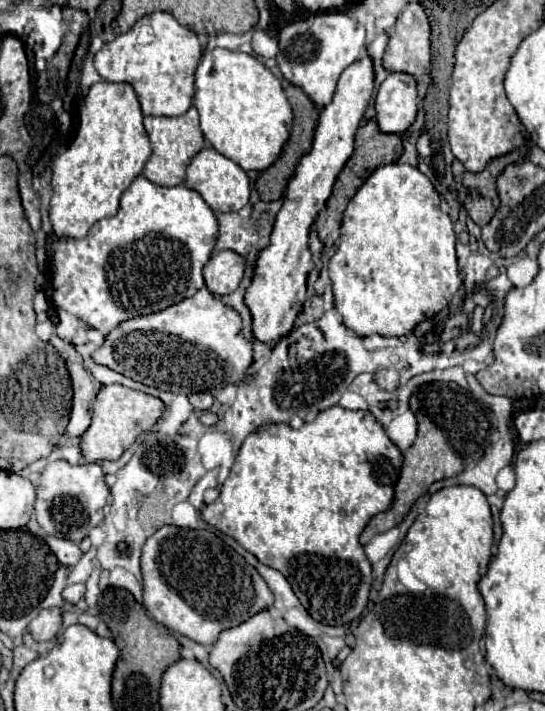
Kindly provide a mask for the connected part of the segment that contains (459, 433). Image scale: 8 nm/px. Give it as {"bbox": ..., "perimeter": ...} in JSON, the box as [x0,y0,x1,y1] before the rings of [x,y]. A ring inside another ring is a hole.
{"bbox":[360,374,492,546],"perimeter":[[[424,374],[422,378],[416,378],[416,382],[422,380],[424,384],[418,384],[410,396],[410,410],[414,412],[418,420],[418,438],[404,454],[402,472],[394,490],[394,502],[392,508],[376,514],[366,530],[360,536],[362,546],[366,546],[376,534],[382,534],[394,526],[398,526],[404,516],[410,512],[412,504],[428,490],[430,484],[446,478],[454,478],[464,468],[478,462],[490,444],[490,430],[492,420],[488,418],[488,412],[484,410],[482,402],[476,400],[470,390],[464,386],[464,382],[452,382],[452,380],[438,380],[436,376]]]}

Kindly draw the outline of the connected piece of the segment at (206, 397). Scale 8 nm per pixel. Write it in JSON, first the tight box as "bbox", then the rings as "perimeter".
{"bbox":[190,392,212,410],"perimeter":[[[198,392],[198,394],[190,394],[190,404],[196,410],[208,410],[212,406],[212,394],[210,392]]]}

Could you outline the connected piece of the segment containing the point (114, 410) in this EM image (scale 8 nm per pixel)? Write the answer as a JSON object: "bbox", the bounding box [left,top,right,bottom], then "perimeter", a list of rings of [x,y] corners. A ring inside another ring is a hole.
{"bbox":[80,384,164,462],"perimeter":[[[120,384],[102,386],[94,400],[94,412],[92,412],[92,424],[80,438],[80,450],[82,456],[88,462],[102,462],[102,460],[118,460],[122,452],[146,430],[150,430],[156,420],[162,416],[164,404],[160,398],[154,398],[146,392],[130,390]]]}

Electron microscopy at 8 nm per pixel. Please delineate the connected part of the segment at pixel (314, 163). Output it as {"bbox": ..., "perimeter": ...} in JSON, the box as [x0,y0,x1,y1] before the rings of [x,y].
{"bbox":[244,56,374,346],"perimeter":[[[368,56],[354,62],[342,72],[332,102],[324,106],[320,112],[312,148],[306,156],[302,156],[294,176],[286,186],[284,204],[276,216],[274,230],[270,234],[270,244],[258,254],[254,276],[244,296],[244,304],[252,316],[252,334],[256,340],[264,344],[274,346],[286,334],[290,334],[296,318],[304,308],[308,290],[306,280],[308,274],[314,270],[314,260],[308,248],[310,228],[318,212],[326,206],[332,186],[338,174],[342,172],[346,160],[354,152],[354,134],[366,112],[372,88],[374,88],[374,72],[372,72],[372,60]]]}

